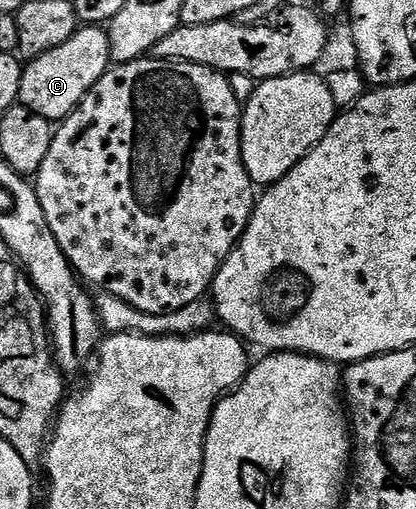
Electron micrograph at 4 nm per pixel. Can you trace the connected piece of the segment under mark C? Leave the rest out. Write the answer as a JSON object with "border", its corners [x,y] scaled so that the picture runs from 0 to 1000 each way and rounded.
{"border":[[[200,49],[137,96],[99,104],[99,112],[72,118],[55,134],[46,202],[99,222],[99,230],[125,238],[163,234],[195,206],[195,198],[243,159],[243,151],[269,130],[267,90],[255,59],[238,49]]]}

